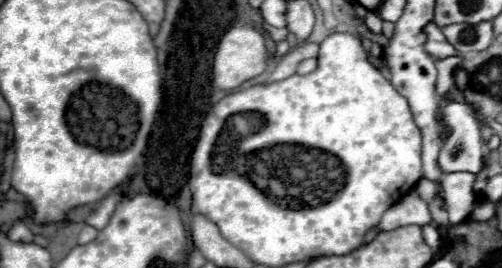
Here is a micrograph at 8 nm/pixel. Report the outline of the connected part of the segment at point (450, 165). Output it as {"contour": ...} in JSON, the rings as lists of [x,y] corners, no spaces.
{"contour":[[[442,100],[440,114],[450,128],[450,136],[444,140],[438,164],[442,172],[468,170],[478,174],[484,166],[482,158],[486,146],[480,136],[480,124],[466,104]]]}

